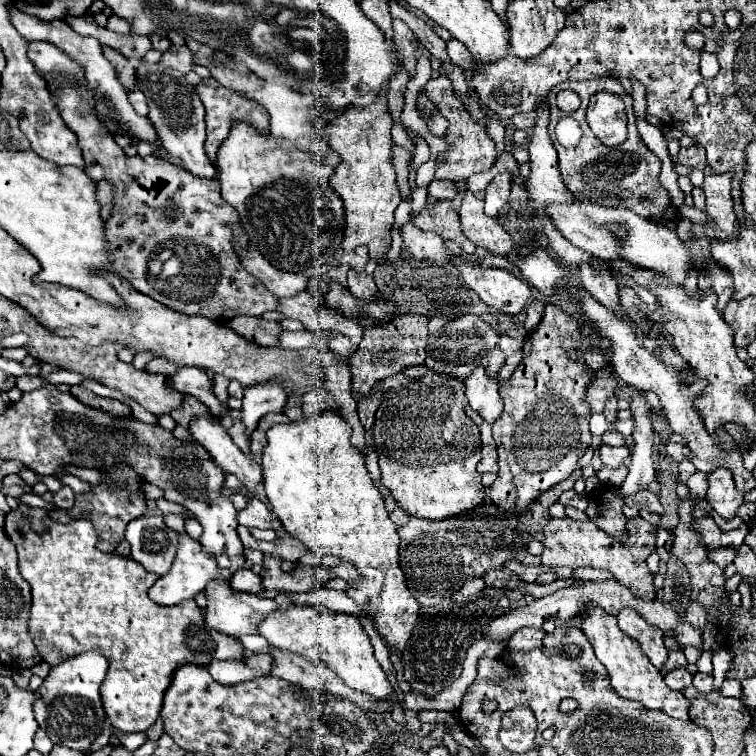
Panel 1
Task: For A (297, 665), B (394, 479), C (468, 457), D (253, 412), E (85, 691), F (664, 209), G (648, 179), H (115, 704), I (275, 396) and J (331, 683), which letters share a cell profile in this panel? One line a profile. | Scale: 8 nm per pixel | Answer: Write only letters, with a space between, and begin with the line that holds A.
A J
B C
D I
E
F G
H

